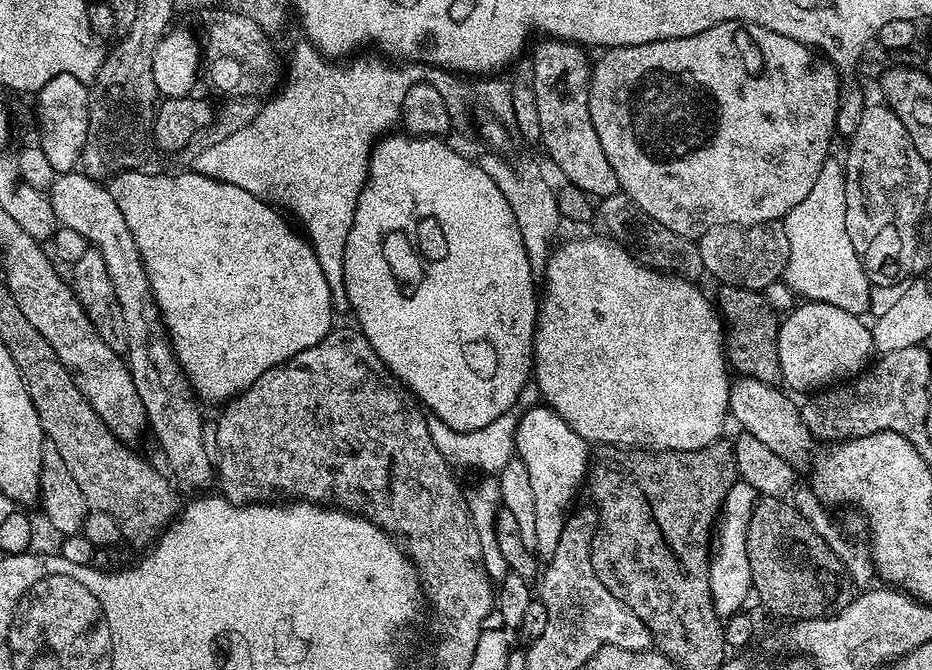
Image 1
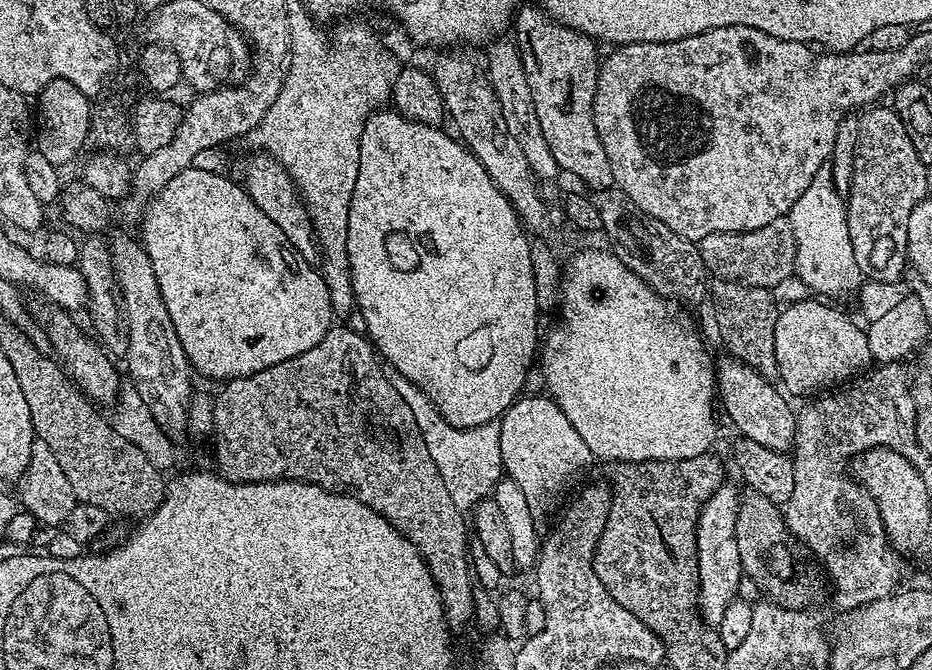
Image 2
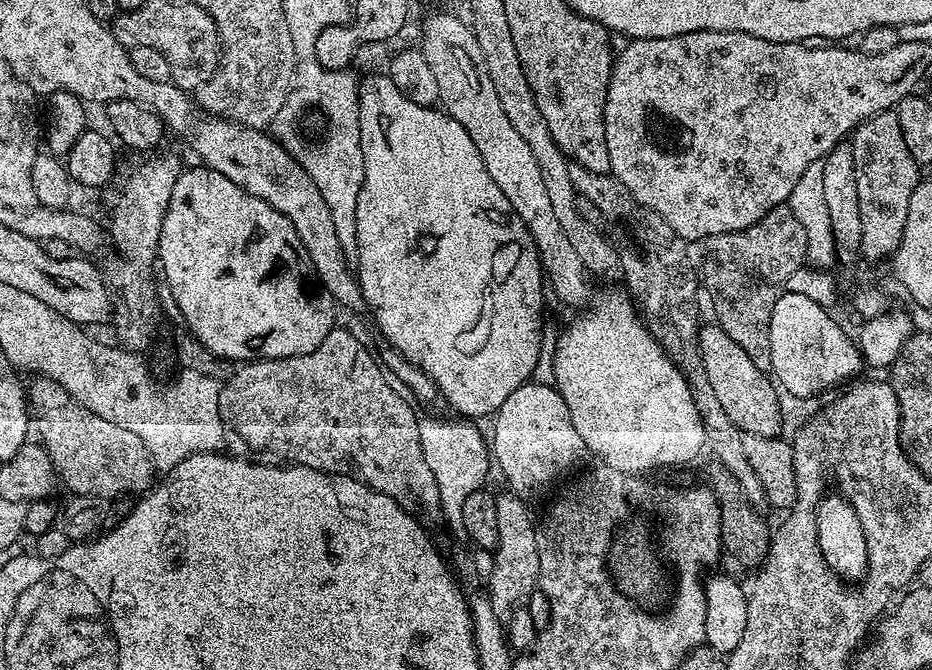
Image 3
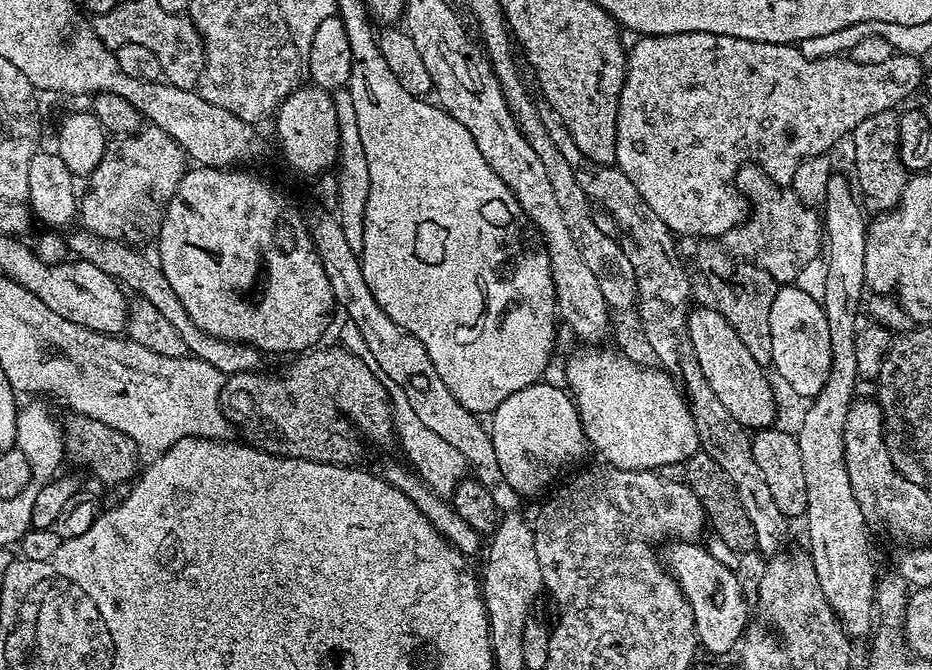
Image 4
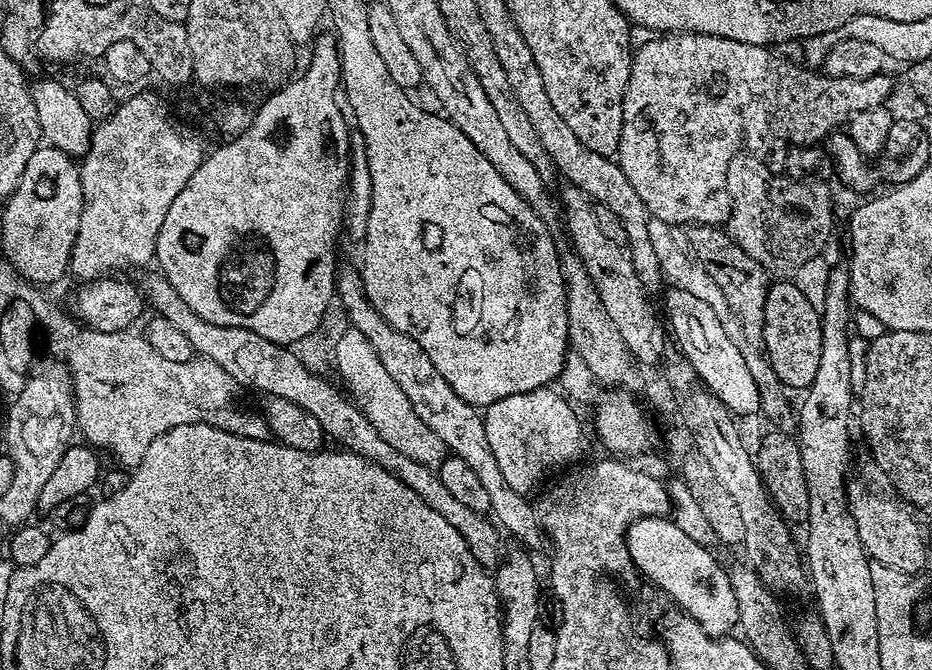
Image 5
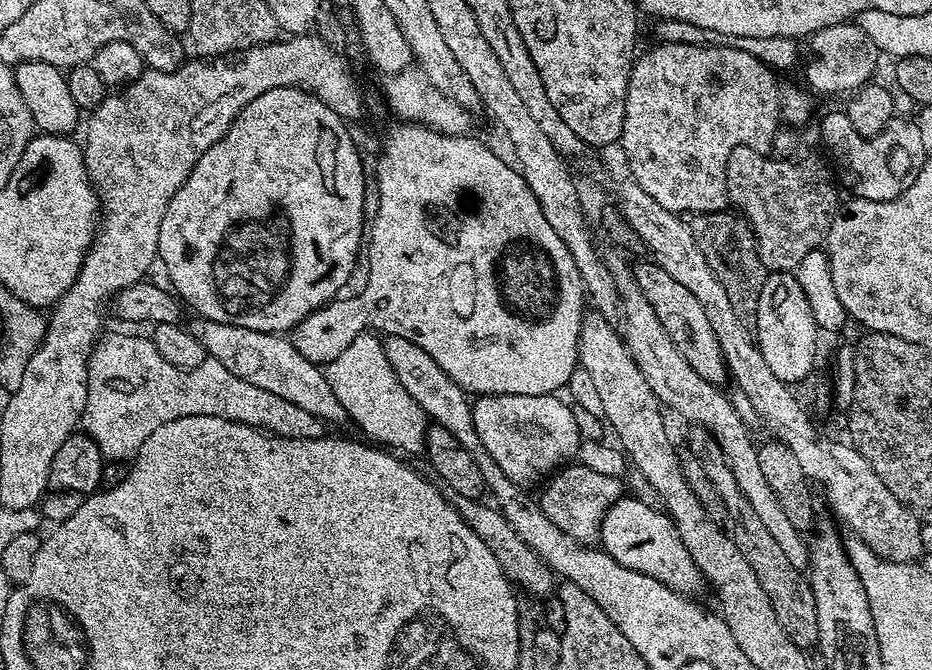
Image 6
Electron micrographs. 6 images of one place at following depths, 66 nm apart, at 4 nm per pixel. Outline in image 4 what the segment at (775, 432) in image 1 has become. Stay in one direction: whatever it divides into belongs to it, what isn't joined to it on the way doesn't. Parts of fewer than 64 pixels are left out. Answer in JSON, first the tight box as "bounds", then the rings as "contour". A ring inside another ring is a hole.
{"bounds":[688,307,777,430],"contour":[[[693,307],[688,313],[688,333],[690,346],[694,346],[694,358],[702,365],[702,374],[715,396],[726,406],[726,411],[734,422],[738,422],[745,430],[771,428],[777,423],[776,400],[772,397],[772,384],[764,377],[765,369],[746,350],[742,338],[734,334],[734,326],[722,318],[715,307]]]}

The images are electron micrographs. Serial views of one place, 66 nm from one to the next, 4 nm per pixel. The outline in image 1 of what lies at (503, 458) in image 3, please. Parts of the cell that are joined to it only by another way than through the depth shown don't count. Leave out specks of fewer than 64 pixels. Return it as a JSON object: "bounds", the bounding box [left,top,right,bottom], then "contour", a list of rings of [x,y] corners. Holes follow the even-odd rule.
{"bounds":[515,406,590,558],"contour":[[[537,406],[535,408],[526,408],[523,409],[519,413],[520,421],[518,422],[518,426],[516,427],[516,451],[515,455],[518,457],[520,461],[524,463],[524,469],[526,470],[526,474],[530,474],[530,486],[534,490],[534,514],[538,517],[536,521],[534,521],[534,534],[536,535],[536,547],[535,551],[539,553],[541,557],[547,558],[552,555],[554,550],[558,550],[558,538],[562,538],[562,526],[566,526],[566,522],[568,521],[568,517],[570,513],[573,511],[574,503],[572,504],[572,499],[576,496],[576,491],[580,488],[580,483],[585,483],[586,477],[590,472],[590,445],[588,441],[583,440],[578,433],[574,430],[570,430],[570,426],[567,422],[562,419],[562,417],[557,414],[554,409],[549,408],[547,406]]]}

